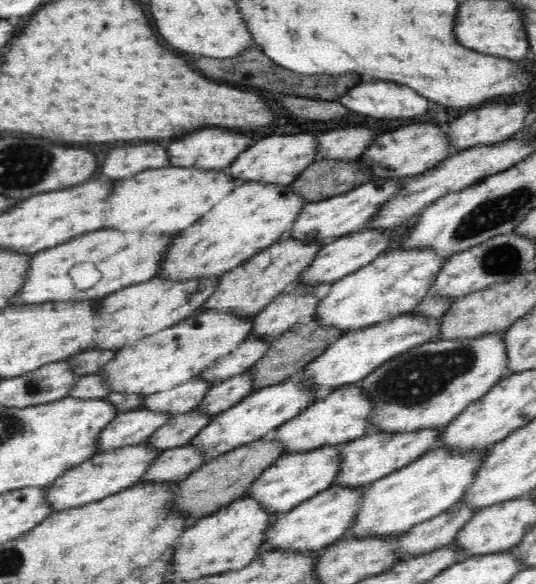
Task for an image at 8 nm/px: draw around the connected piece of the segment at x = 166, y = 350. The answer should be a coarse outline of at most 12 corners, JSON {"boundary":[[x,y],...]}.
{"boundary":[[194,312],[115,352],[107,393],[187,383],[249,336],[251,319]]}

